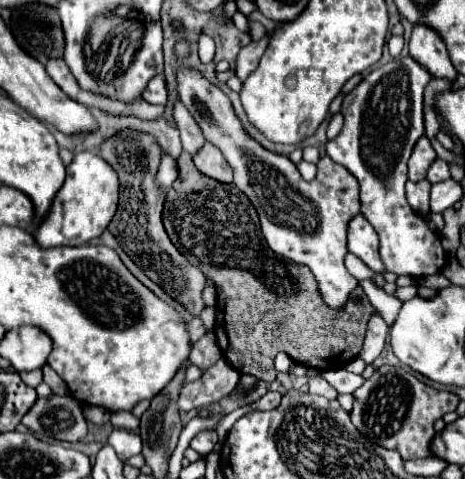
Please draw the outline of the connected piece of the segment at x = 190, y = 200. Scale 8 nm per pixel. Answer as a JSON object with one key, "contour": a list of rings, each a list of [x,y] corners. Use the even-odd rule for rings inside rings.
{"contour":[[[182,150],[176,164],[178,164],[178,178],[166,192],[162,222],[168,232],[168,238],[180,250],[180,254],[184,254],[188,262],[192,262],[200,272],[206,274],[206,278],[214,280],[216,284],[218,298],[216,298],[214,332],[222,356],[240,374],[250,374],[264,382],[272,382],[276,378],[274,356],[280,350],[288,352],[296,364],[304,364],[320,372],[326,368],[344,368],[352,358],[356,358],[364,342],[366,324],[370,316],[376,314],[376,308],[368,302],[366,294],[362,294],[362,290],[356,288],[350,294],[348,306],[344,310],[332,310],[330,306],[326,306],[326,302],[320,298],[318,282],[312,276],[310,268],[280,258],[270,250],[270,246],[262,236],[258,214],[252,202],[238,188],[220,184],[214,178],[204,176],[192,164],[192,156],[186,150]],[[282,330],[288,332],[286,338],[280,334]]]}

